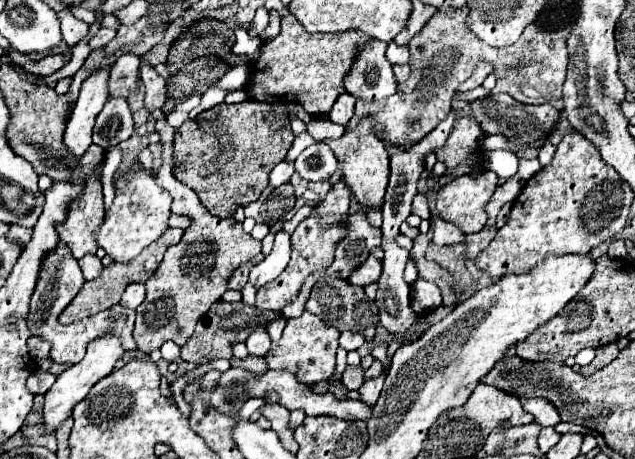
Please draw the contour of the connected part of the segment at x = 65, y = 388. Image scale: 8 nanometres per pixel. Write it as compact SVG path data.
M108 333L108 335L102 335L102 337L94 339L88 345L88 351L86 351L84 359L80 363L72 365L70 369L66 369L64 373L60 373L56 383L46 391L46 395L44 395L46 401L44 401L44 411L42 411L42 419L44 419L42 425L44 425L44 429L46 431L58 429L72 415L74 405L78 405L88 395L88 391L94 387L94 383L114 371L114 363L122 357L122 353L124 353L124 349L122 349L122 345L120 345L116 335Z

